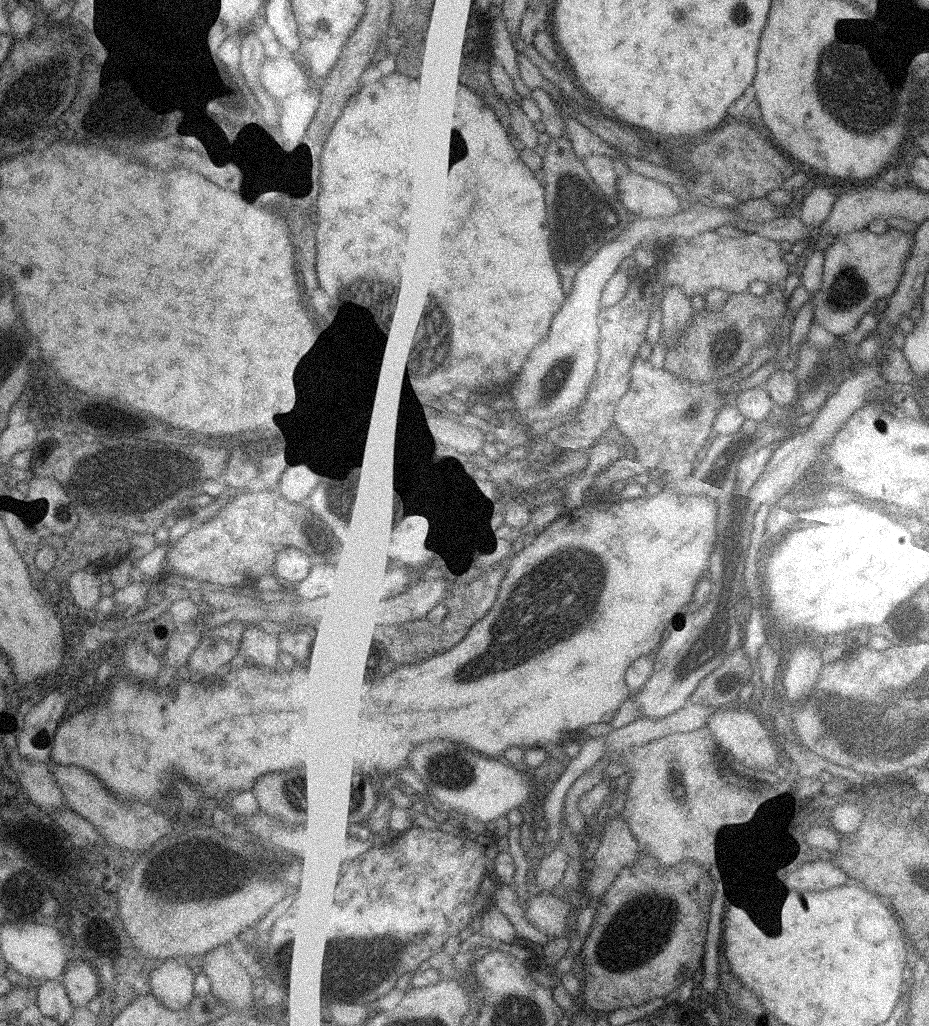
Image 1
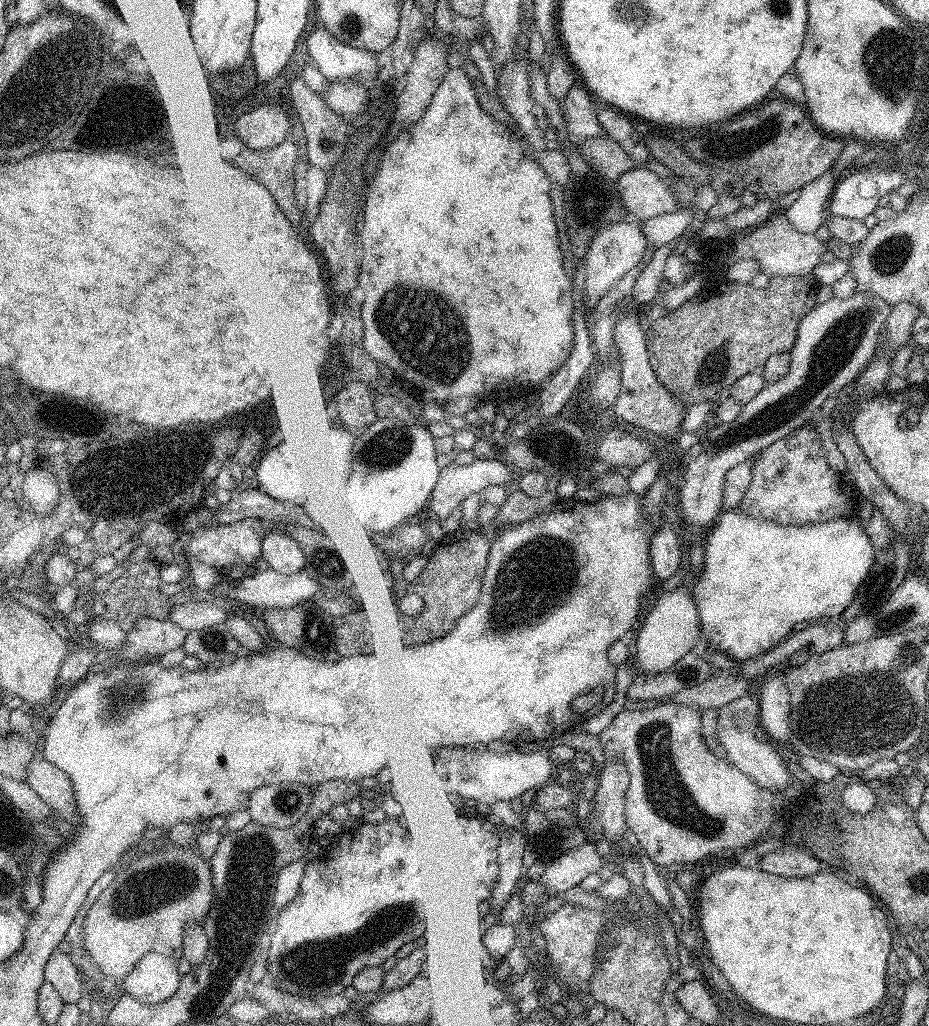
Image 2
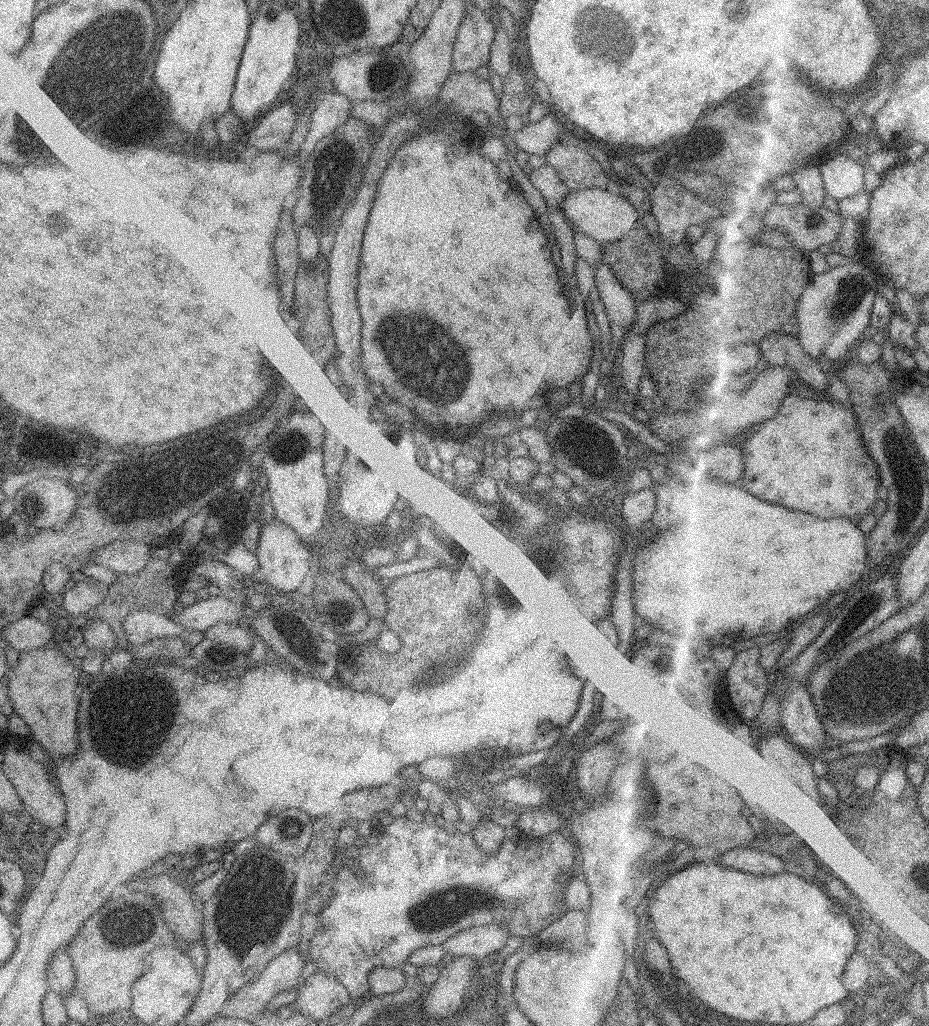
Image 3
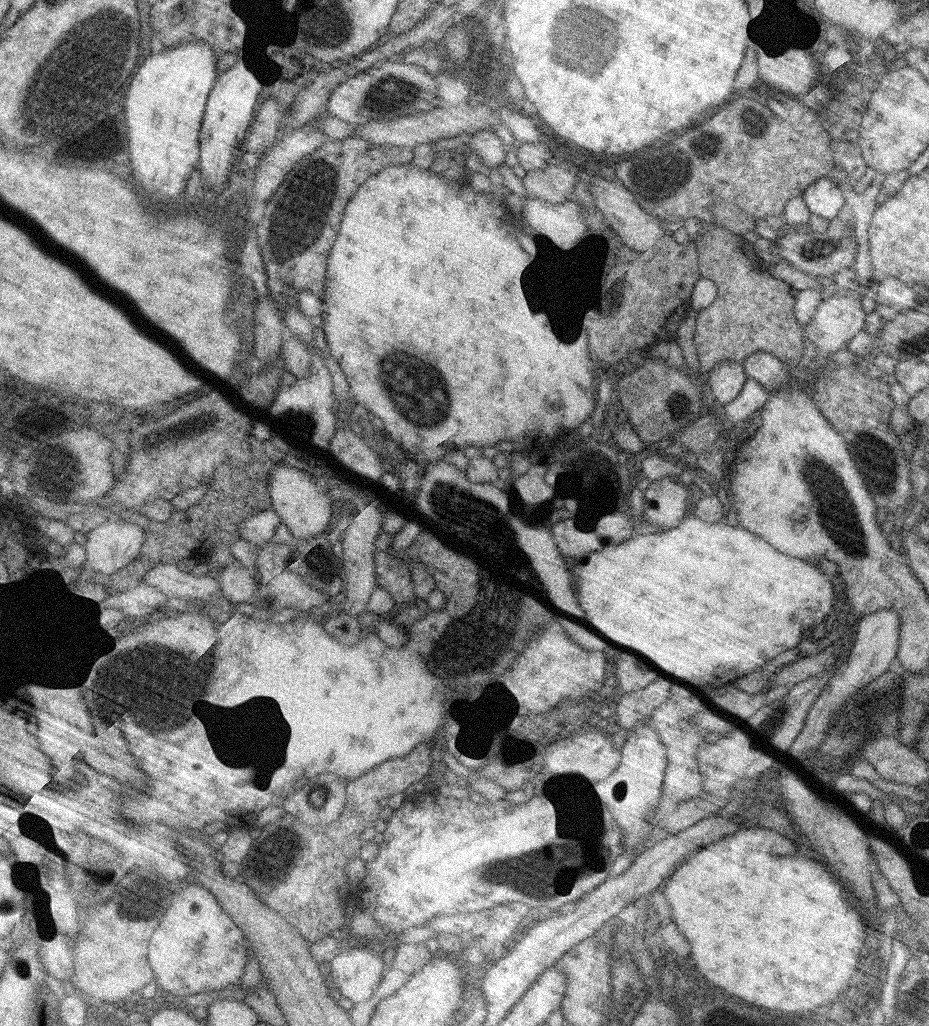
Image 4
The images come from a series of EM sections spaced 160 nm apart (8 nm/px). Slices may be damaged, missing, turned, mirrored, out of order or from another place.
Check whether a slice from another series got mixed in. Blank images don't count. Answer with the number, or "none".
none

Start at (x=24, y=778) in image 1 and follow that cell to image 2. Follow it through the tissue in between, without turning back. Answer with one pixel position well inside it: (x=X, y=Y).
(x=9, y=757)

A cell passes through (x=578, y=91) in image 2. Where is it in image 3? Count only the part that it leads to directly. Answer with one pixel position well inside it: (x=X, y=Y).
(x=537, y=140)

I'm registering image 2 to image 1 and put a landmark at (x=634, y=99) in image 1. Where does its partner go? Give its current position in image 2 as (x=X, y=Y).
(x=667, y=95)

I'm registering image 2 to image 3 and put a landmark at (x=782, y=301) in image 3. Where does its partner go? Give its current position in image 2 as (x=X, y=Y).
(x=791, y=322)

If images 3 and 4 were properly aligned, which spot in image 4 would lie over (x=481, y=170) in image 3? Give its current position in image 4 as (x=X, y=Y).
(x=463, y=178)

